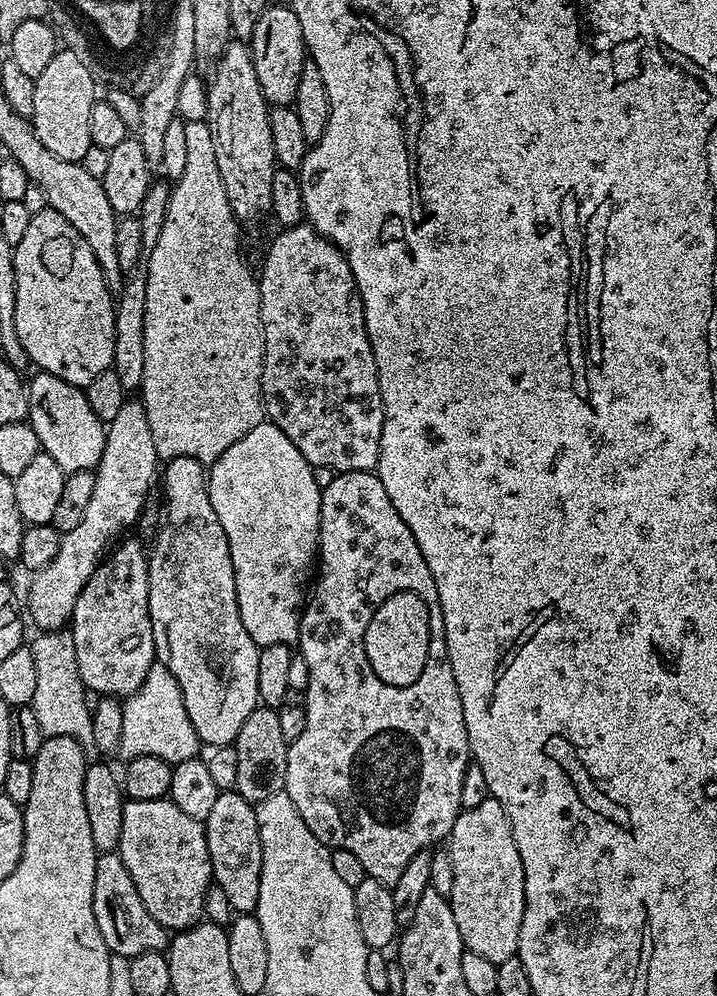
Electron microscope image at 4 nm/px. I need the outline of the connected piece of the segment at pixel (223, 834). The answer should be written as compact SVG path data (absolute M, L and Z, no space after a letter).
M224 790L202 823L206 846L210 850L213 881L222 886L233 913L255 913L258 906L258 886L262 882L262 842L255 807L234 790Z

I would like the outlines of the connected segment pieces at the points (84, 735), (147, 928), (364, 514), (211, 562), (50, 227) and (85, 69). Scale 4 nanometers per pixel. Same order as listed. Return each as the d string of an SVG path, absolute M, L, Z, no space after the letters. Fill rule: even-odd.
M41 631L40 637L30 644L34 654L34 670L38 670L38 687L34 690L31 706L38 714L38 726L42 726L45 737L69 736L84 749L92 748L92 708L82 678L78 674L78 658L74 654L74 638L71 631Z
M119 851L101 852L96 857L94 878L94 918L109 953L116 958L131 958L147 952L164 952L170 943L169 929L163 928L138 898L134 878L122 862ZM124 956L124 957L120 957Z
M371 471L371 472L338 472L338 473L335 473L335 475L333 475L333 476L332 476L332 477L331 477L331 478L332 478L332 479L333 479L333 480L332 480L332 481L330 481L330 482L329 482L329 484L327 484L327 483L325 483L325 484L324 484L324 485L323 485L323 488L322 488L322 491L321 491L321 494L320 494L320 546L319 546L319 549L318 549L318 575L317 575L317 576L316 576L316 577L315 577L315 580L314 580L314 587L313 587L313 588L312 588L312 589L311 589L311 592L310 592L310 595L309 595L309 596L308 596L308 597L307 597L307 600L306 600L306 603L305 603L305 604L304 604L304 605L303 605L303 608L302 608L302 615L301 615L301 617L300 617L300 639L299 639L299 641L298 641L298 652L299 652L299 655L301 655L301 656L303 656L303 658L304 658L304 661L305 661L305 662L306 662L306 666L307 666L307 667L308 667L308 669L309 669L309 670L310 670L310 682L309 682L309 683L308 683L308 689L307 689L307 690L306 690L306 691L304 691L304 692L303 692L303 696L304 696L304 702L303 702L303 708L304 708L304 710L305 710L305 718L306 718L306 724L305 724L305 725L304 725L304 727L303 727L303 729L302 729L302 734L299 734L299 736L298 736L298 738L297 738L297 739L296 739L296 740L295 740L295 741L293 741L293 742L292 742L292 743L289 743L289 746L288 746L288 757L287 757L287 758L286 758L286 782L285 782L285 783L284 783L284 791L285 791L285 792L287 792L287 793L288 793L288 797L289 797L289 798L290 798L290 802L294 802L294 806L298 806L298 814L302 814L302 822L306 822L306 826L310 826L310 830L311 830L311 831L312 831L312 833L313 833L313 834L314 834L314 838L318 838L318 839L319 839L319 840L321 840L321 841L322 841L322 843L324 843L324 844L326 844L326 845L328 845L328 847L329 847L329 848L331 848L331 849L333 849L333 848L345 848L345 849L346 849L346 850L350 850L350 854L354 854L354 855L356 855L356 857L358 857L358 862L362 862L362 866L363 866L363 867L364 867L364 870L365 870L365 873L367 873L367 875L369 875L369 876L373 876L373 877L374 877L374 878L375 878L375 879L376 879L376 880L377 880L377 881L378 881L378 882L382 882L382 883L383 883L383 884L387 884L387 885L389 885L389 886L391 886L391 885L392 885L392 884L393 884L393 883L394 883L394 882L398 882L398 878L399 878L399 877L400 877L400 876L401 876L401 874L402 874L402 870L406 870L406 866L407 866L407 865L408 865L408 863L410 863L410 858L414 858L414 854L418 854L418 853L419 853L419 852L422 852L422 851L425 851L425 850L428 850L428 849L431 849L431 848L432 848L432 847L433 847L433 846L436 846L436 845L431 845L431 844L436 844L436 843L438 843L438 842L439 842L439 840L440 840L440 843L441 843L441 842L444 842L444 841L447 841L447 839L448 839L448 837L449 837L449 836L451 836L451 835L452 835L452 827L453 827L453 826L454 826L454 822L455 822L455 821L456 821L456 820L457 820L457 819L458 819L458 818L459 818L459 816L460 816L460 814L461 814L461 811L462 811L462 809L461 809L461 807L460 807L460 803L461 803L461 793L462 793L462 784L463 784L463 775L464 775L464 774L466 774L466 770L467 770L467 768L468 768L468 765L469 765L469 763L470 763L470 749L469 749L469 746L468 746L468 735L467 735L467 734L466 734L466 722L465 722L465 721L464 721L464 715L463 715L463 714L462 714L462 698L461 698L461 697L460 697L460 695L459 695L459 694L458 694L458 686L457 686L457 685L456 685L456 683L455 683L455 682L454 682L454 670L453 670L453 669L452 669L452 667L451 667L451 666L450 666L450 658L449 658L449 657L448 657L448 652L447 652L447 651L446 651L446 638L445 638L445 637L444 637L444 619L443 619L443 618L442 618L442 610L441 610L441 609L440 609L440 599L439 599L439 598L438 598L438 590L437 590L437 589L436 589L436 579L435 579L435 578L434 578L434 574L430 574L430 566L426 566L426 558L422 558L422 550L418 550L418 542L417 542L417 541L416 541L416 539L415 539L415 538L414 538L414 534L410 534L410 526L406 526L406 522L402 522L402 518L401 518L401 517L400 517L400 515L399 515L399 514L398 514L398 510L394 510L394 502L390 502L390 494L386 494L386 486L382 486L382 482L381 482L381 481L380 481L380 477L379 477L379 476L377 476L377 475L376 475L376 473L375 473L375 471ZM400 588L412 588L412 592L416 592L416 596L428 596L428 604L432 604L432 617L433 617L433 618L432 618L432 620L433 620L433 622L434 622L434 623L435 623L435 640L434 640L434 641L431 641L431 642L430 642L430 643L432 643L432 648L433 648L433 652L432 652L432 657L428 657L428 661L427 661L427 665L426 665L426 666L424 666L424 670L423 670L423 671L422 671L422 672L421 672L421 673L419 673L419 674L418 674L418 675L416 675L416 678L415 678L415 680L413 680L413 681L411 681L411 682L404 682L404 683L400 683L400 684L401 684L401 685L400 685L400 684L391 684L391 682L390 682L390 681L388 681L388 680L383 680L383 678L382 678L382 677L380 677L380 676L383 676L383 675L381 675L381 673L380 673L380 672L379 672L379 671L378 671L378 670L377 670L377 668L375 668L375 667L374 667L374 666L369 666L369 665L368 665L368 660L364 660L364 651L366 651L366 649L365 649L365 648L364 648L364 640L372 640L372 636L364 636L364 624L368 624L368 633L369 633L369 634L371 634L371 635L373 635L373 633L374 633L374 631L372 631L372 624L374 624L374 623L376 623L376 621L375 621L375 619L376 619L376 616L378 616L378 615L379 615L379 612L380 612L380 604L384 604L384 600L388 600L388 596L392 596L392 592L400 592Z
M176 456L163 465L162 480L163 476L168 505L164 508L164 525L148 556L148 605L156 659L168 667L170 674L174 674L182 690L182 702L186 702L186 714L190 714L190 722L201 745L231 745L238 730L242 730L242 722L246 722L246 718L250 718L252 711L258 707L260 648L254 638L246 634L246 626L242 626L230 542L226 542L226 530L222 530L222 522L218 522L218 514L214 514L214 506L210 506L205 465L194 458Z
M44 206L40 211L33 212L22 242L13 247L12 253L16 275L14 326L25 357L31 363L33 360L39 371L49 372L74 386L87 389L88 384L98 378L98 374L111 369L116 333L114 296L104 281L102 270L94 258L94 250L86 246L86 238L82 238L82 234L78 234L78 230L74 230L74 226L70 226L62 214Z
M58 50L54 54L54 58L50 58L46 70L42 70L42 74L38 74L38 78L35 80L34 110L30 117L32 133L38 138L38 142L42 142L42 146L46 146L46 150L50 150L50 154L54 154L66 162L83 161L86 150L92 148L90 106L94 106L94 102L98 98L98 92L96 92L98 83L92 77L90 64L84 61L78 53L80 52L76 50Z

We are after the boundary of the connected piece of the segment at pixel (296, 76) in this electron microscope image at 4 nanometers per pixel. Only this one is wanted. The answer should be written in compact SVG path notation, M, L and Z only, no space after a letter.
M283 3L275 4L265 8L262 18L258 18L258 26L254 26L250 41L250 51L254 74L258 74L258 86L264 99L272 106L288 106L296 99L298 80L302 78L302 70L310 57L304 46L302 22L298 22L298 14L294 14L294 10Z

